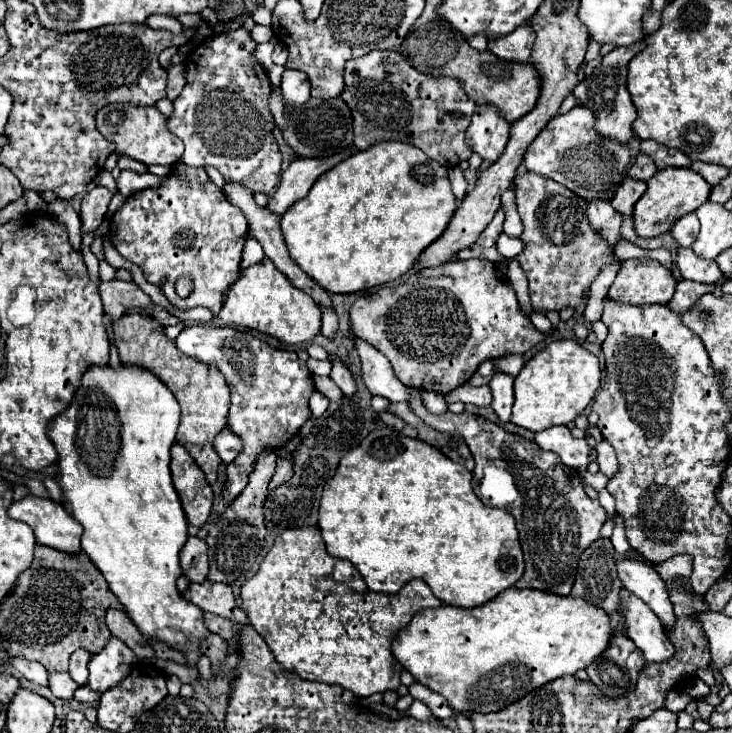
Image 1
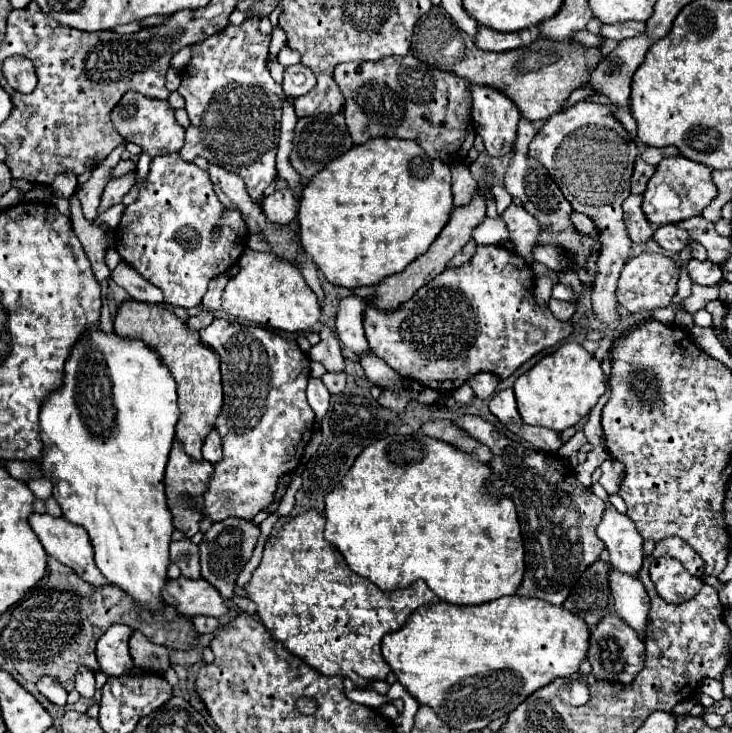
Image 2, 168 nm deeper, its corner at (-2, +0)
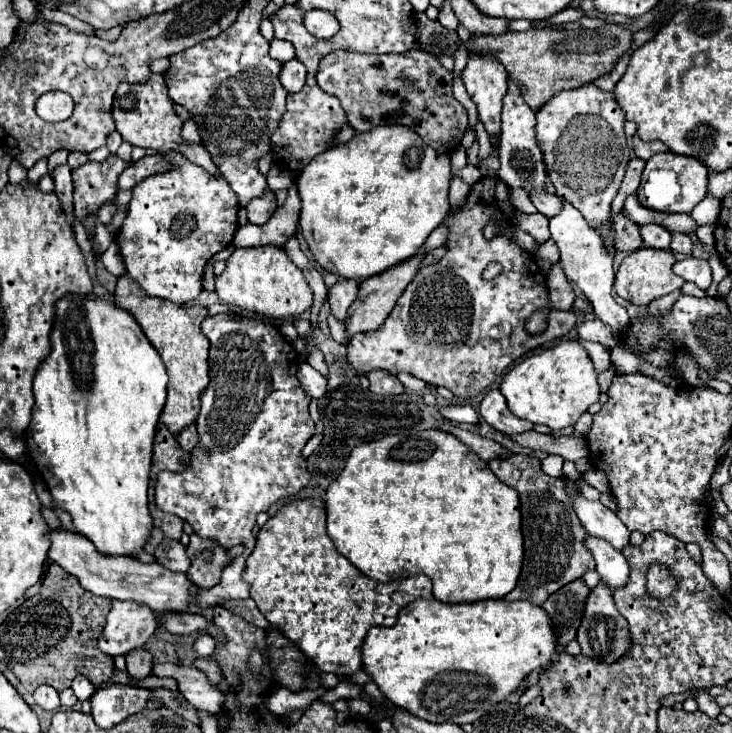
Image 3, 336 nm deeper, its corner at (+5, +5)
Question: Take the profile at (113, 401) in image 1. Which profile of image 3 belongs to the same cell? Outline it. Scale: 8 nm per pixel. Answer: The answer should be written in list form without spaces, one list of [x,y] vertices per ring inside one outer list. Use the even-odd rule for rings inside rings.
[[[69,294],[69,296],[61,298],[55,306],[55,322],[53,322],[53,330],[51,330],[51,354],[41,362],[41,366],[35,374],[33,392],[35,392],[35,406],[33,406],[31,424],[25,432],[25,442],[27,442],[29,456],[33,458],[39,472],[43,474],[43,480],[47,482],[49,492],[51,492],[53,500],[57,502],[57,506],[71,514],[75,530],[81,532],[85,538],[89,538],[99,552],[113,554],[113,556],[115,554],[129,556],[135,550],[143,550],[145,542],[149,540],[151,528],[153,528],[151,514],[147,508],[147,490],[149,490],[149,470],[151,470],[155,428],[157,428],[159,414],[165,406],[165,396],[167,396],[167,372],[165,372],[165,364],[163,364],[161,356],[151,346],[151,342],[143,334],[141,326],[133,318],[133,314],[123,308],[117,308],[115,302],[109,302],[109,300],[103,300],[97,296]]]

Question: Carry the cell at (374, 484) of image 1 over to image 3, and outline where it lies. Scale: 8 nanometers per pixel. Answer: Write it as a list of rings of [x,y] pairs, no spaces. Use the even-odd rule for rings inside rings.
[[[413,430],[409,434],[397,434],[387,436],[375,442],[365,442],[357,448],[353,448],[347,466],[343,472],[335,478],[335,482],[329,484],[325,494],[325,506],[327,506],[327,530],[329,538],[335,542],[335,548],[341,556],[345,556],[355,568],[359,568],[365,576],[369,576],[375,582],[389,582],[397,578],[407,578],[413,574],[425,574],[433,582],[433,596],[445,604],[463,604],[463,602],[477,602],[477,600],[497,600],[509,594],[519,578],[521,564],[523,564],[523,534],[521,534],[521,502],[517,498],[517,492],[503,484],[473,450],[469,450],[459,438],[455,438],[449,432],[443,430]]]

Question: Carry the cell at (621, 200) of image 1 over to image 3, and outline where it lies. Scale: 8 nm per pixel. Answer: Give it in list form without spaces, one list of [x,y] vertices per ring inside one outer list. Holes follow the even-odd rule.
[[[617,214],[615,216],[615,248],[619,252],[635,252],[637,248],[641,248],[641,238],[639,238],[639,226],[631,220],[627,220],[627,216]]]

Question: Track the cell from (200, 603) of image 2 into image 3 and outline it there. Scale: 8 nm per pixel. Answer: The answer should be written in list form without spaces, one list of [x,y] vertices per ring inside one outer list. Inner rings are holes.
[[[59,530],[51,532],[51,548],[49,558],[65,568],[69,574],[77,576],[81,586],[97,596],[107,596],[115,600],[133,600],[147,604],[153,612],[185,612],[191,596],[191,582],[185,574],[169,572],[167,568],[153,564],[143,564],[131,556],[105,556],[97,554],[97,548],[81,534]]]

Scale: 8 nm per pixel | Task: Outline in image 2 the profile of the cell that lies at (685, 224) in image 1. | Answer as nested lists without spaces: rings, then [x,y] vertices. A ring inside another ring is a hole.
[[[670,223],[670,225],[664,225],[664,227],[656,229],[654,239],[658,241],[658,245],[660,245],[662,249],[678,253],[678,251],[682,251],[684,245],[688,243],[688,233],[686,233],[682,227]]]

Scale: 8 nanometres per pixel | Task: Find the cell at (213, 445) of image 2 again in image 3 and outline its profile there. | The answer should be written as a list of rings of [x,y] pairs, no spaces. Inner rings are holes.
[[[191,424],[189,428],[185,426],[185,430],[181,430],[181,434],[177,436],[179,446],[197,446],[197,440],[199,440],[199,434],[197,434],[195,424]]]

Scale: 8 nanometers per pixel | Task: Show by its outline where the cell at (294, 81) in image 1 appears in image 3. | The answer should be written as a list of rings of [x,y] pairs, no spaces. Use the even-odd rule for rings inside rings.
[[[297,58],[285,62],[279,80],[287,92],[299,92],[305,86],[305,66]]]

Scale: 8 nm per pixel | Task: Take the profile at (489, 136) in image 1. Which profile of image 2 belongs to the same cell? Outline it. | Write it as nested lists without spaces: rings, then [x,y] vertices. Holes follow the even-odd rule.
[[[472,87],[472,121],[492,157],[506,155],[516,141],[520,111],[514,103],[492,87]]]

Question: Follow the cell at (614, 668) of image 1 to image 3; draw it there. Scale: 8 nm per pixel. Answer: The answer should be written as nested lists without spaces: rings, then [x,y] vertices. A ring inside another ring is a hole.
[[[599,580],[599,584],[591,590],[589,594],[589,602],[585,606],[585,614],[583,614],[583,620],[581,620],[581,626],[577,630],[577,642],[581,644],[581,650],[583,650],[583,656],[589,656],[593,660],[599,660],[599,662],[615,662],[619,660],[627,648],[629,648],[629,628],[627,628],[627,622],[625,618],[619,614],[619,610],[615,608],[615,602],[613,602],[613,590],[609,590],[609,586],[605,586],[605,582]]]

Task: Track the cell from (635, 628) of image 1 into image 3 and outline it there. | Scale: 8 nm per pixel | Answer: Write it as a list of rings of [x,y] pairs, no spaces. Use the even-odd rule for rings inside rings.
[[[587,536],[585,548],[593,554],[597,572],[609,584],[609,588],[617,590],[629,580],[629,564],[627,564],[625,556],[619,550],[615,550],[613,546],[609,546],[609,542]]]

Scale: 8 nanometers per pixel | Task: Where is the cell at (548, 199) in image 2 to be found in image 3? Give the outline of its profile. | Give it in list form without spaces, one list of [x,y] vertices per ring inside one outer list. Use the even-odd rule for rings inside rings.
[[[509,78],[509,88],[503,98],[503,130],[501,130],[501,142],[499,142],[499,158],[501,158],[501,168],[497,176],[509,186],[509,188],[523,188],[523,190],[545,190],[543,180],[545,180],[545,164],[543,164],[543,154],[537,146],[535,140],[535,110],[525,104],[521,98],[521,90],[513,78]]]

